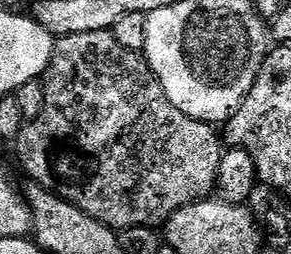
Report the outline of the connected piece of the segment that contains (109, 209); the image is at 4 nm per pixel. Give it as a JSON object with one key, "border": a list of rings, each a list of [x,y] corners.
{"border":[[[85,31],[85,35],[69,35],[55,41],[55,49],[47,59],[47,70],[42,75],[43,90],[45,91],[45,107],[37,119],[26,122],[17,138],[19,145],[19,161],[23,164],[25,172],[31,176],[30,180],[36,185],[55,193],[62,201],[68,201],[73,207],[85,211],[93,219],[97,219],[102,225],[108,225],[111,229],[122,231],[150,225],[162,226],[181,207],[192,205],[194,201],[202,201],[212,196],[215,180],[217,179],[217,167],[221,163],[225,152],[224,146],[219,146],[219,137],[215,134],[216,126],[206,121],[198,121],[173,107],[161,87],[161,83],[155,78],[155,73],[149,67],[146,57],[140,55],[134,49],[121,47],[117,43],[114,32],[111,31]]]}

